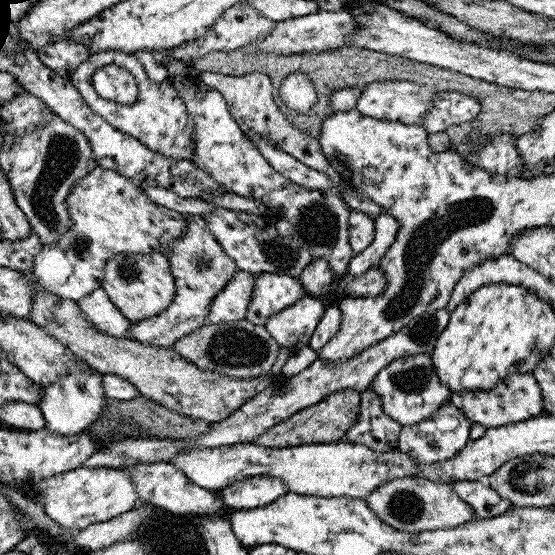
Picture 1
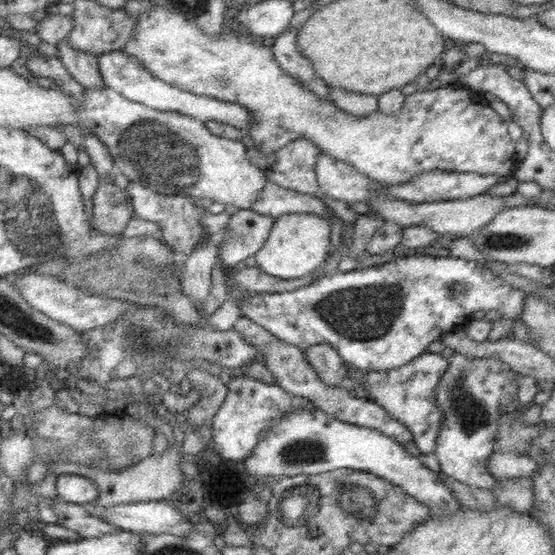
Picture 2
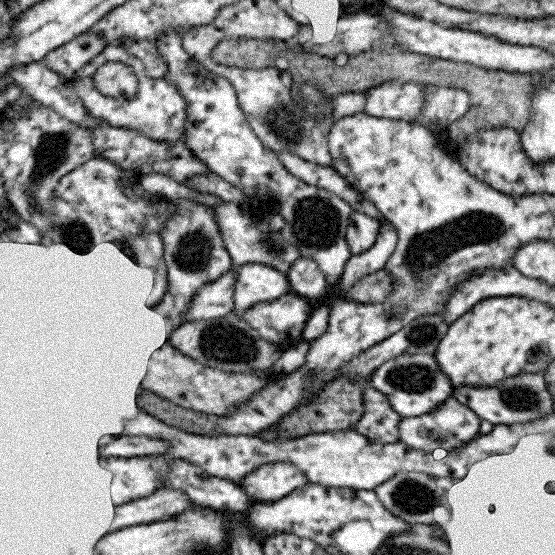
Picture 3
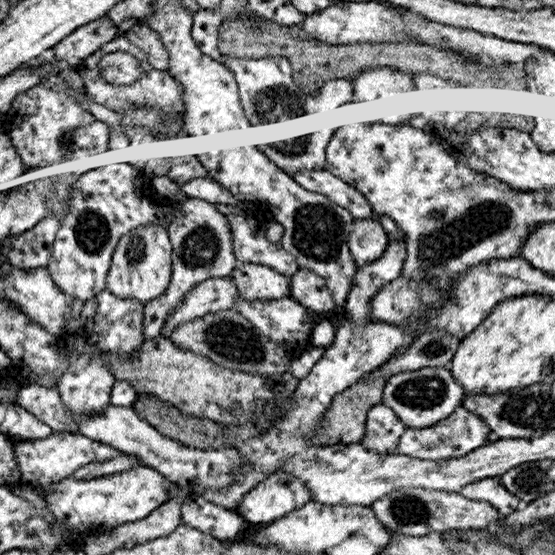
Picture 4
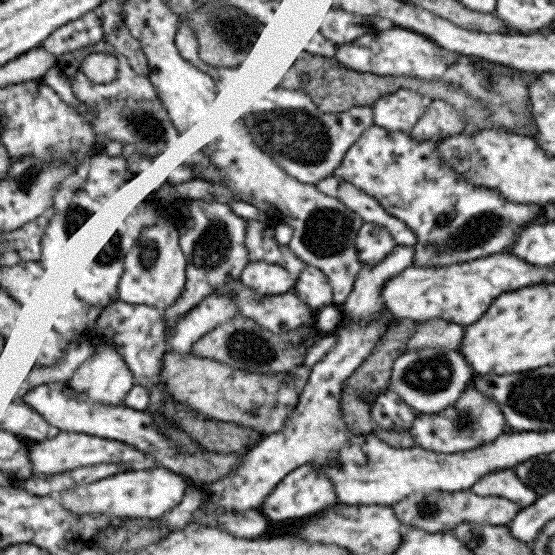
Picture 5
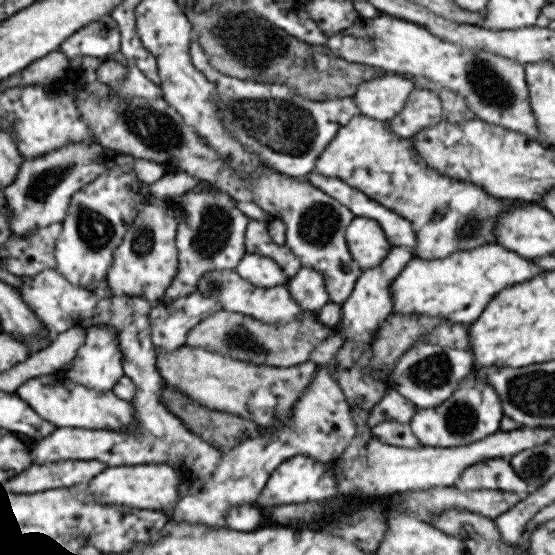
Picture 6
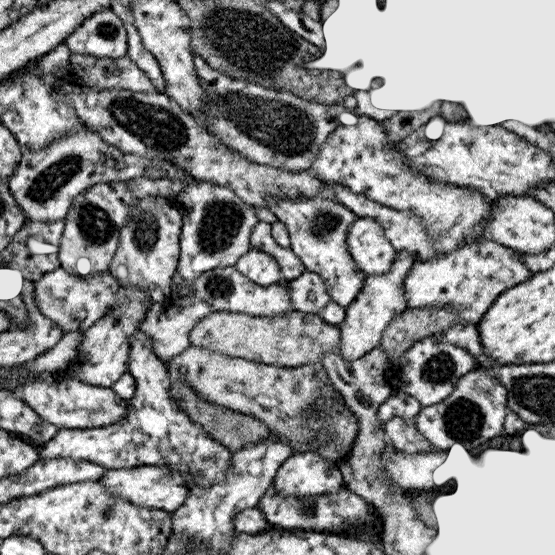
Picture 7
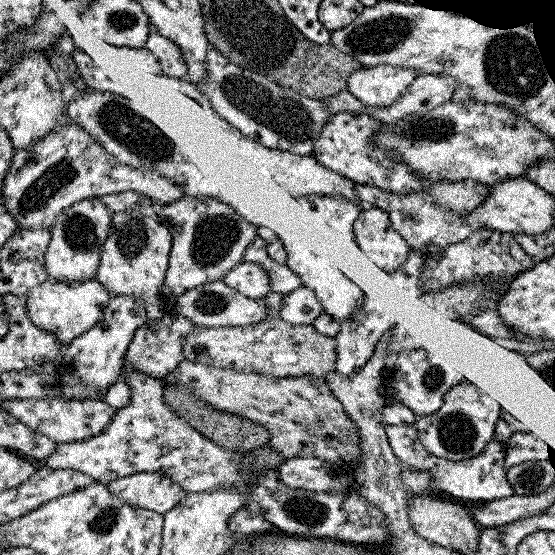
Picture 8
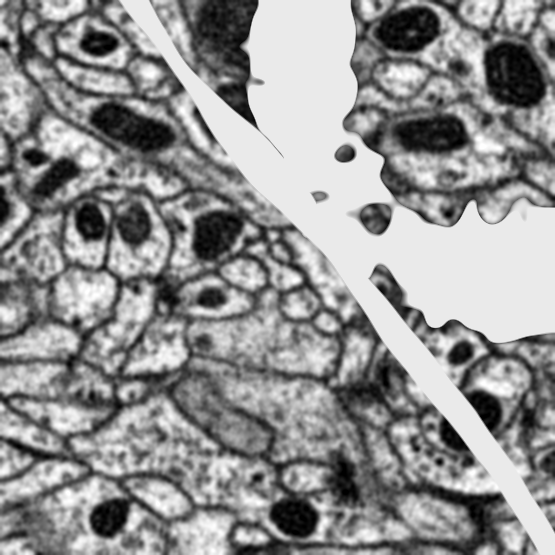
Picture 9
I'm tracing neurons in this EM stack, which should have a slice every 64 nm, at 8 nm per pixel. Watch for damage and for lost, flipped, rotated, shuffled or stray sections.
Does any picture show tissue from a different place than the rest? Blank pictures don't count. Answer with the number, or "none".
2

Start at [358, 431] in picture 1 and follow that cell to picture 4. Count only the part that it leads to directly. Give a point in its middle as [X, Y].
[383, 429]

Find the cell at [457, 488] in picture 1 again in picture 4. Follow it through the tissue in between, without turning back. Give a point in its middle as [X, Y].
[490, 490]

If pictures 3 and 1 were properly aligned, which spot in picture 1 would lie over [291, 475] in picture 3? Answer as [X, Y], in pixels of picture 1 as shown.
[283, 486]

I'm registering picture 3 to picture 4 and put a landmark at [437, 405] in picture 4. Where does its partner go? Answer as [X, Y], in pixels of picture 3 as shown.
[433, 390]

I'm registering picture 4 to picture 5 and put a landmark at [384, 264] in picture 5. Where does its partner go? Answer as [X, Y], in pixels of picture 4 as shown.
[383, 272]

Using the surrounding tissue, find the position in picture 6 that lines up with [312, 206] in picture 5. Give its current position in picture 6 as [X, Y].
[301, 198]

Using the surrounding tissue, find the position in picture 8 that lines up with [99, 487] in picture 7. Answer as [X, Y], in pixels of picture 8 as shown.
[94, 497]

